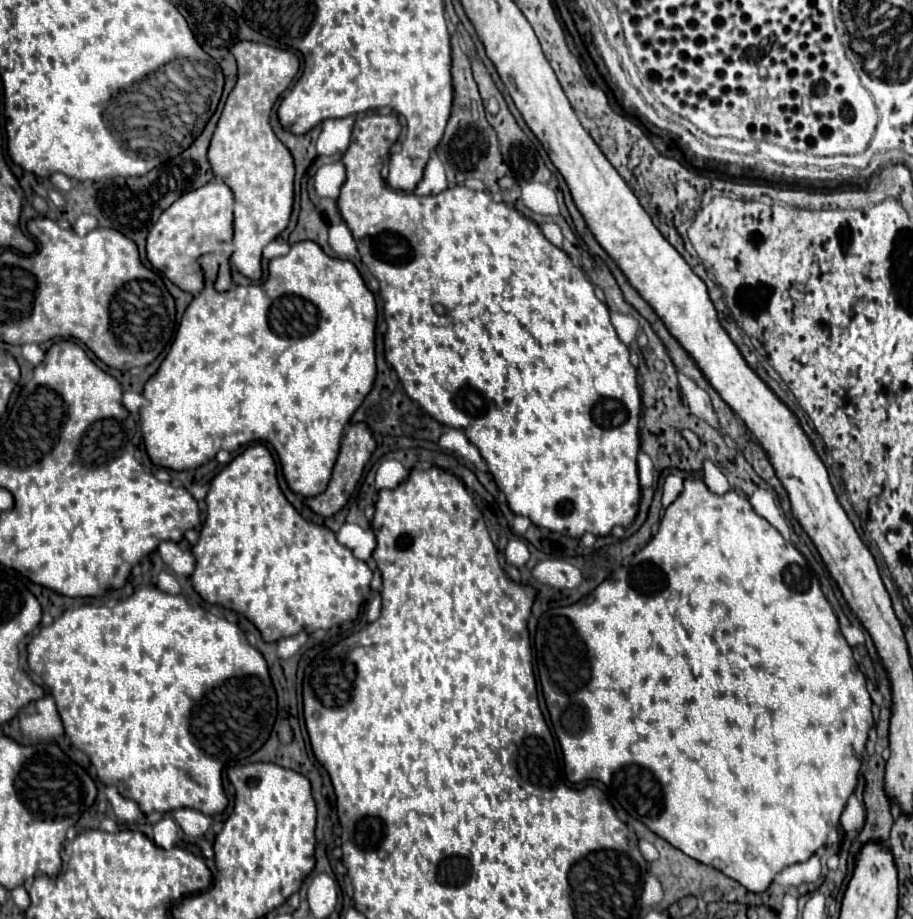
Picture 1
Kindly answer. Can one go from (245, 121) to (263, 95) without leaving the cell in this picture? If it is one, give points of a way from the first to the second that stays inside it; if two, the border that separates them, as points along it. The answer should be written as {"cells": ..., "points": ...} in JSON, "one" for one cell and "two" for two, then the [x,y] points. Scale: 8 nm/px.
{"cells":"one","points":[[248,103]]}

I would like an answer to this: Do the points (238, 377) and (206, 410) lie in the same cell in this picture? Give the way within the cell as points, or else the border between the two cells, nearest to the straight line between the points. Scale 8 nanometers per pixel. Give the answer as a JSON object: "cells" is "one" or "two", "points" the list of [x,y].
{"cells":"one","points":[[227,381],[220,396]]}

